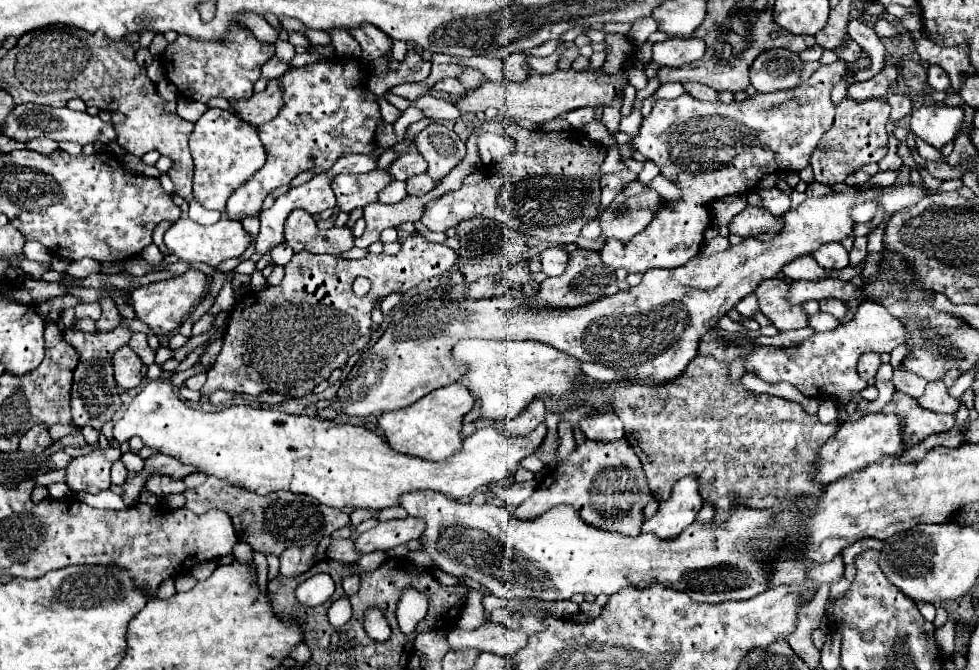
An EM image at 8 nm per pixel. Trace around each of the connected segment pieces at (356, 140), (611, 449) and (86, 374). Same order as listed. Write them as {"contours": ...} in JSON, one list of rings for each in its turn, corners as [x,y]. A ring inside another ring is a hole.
{"contours":[[[[348,60],[346,64],[336,64],[336,62],[318,62],[302,68],[290,68],[286,74],[280,76],[282,80],[282,90],[284,90],[284,108],[278,112],[274,120],[268,124],[262,124],[258,128],[258,136],[266,148],[266,164],[248,180],[248,184],[242,184],[232,196],[228,198],[226,204],[226,214],[232,220],[244,220],[246,216],[256,216],[262,210],[264,198],[280,186],[286,186],[294,180],[296,174],[304,170],[314,170],[316,174],[328,170],[340,156],[346,154],[370,154],[374,150],[374,130],[380,120],[380,106],[378,102],[364,100],[364,90],[368,82],[368,70],[356,62]]],[[[586,440],[582,446],[574,448],[566,464],[550,470],[540,480],[534,494],[522,502],[514,514],[518,518],[536,518],[558,504],[572,502],[586,524],[634,538],[640,534],[644,522],[642,510],[652,498],[642,464],[626,440],[618,440],[616,444],[592,444]]],[[[120,326],[112,332],[98,332],[98,334],[84,334],[84,332],[72,332],[68,330],[64,334],[64,340],[76,348],[80,362],[74,370],[74,384],[72,384],[72,420],[76,428],[92,426],[98,432],[104,428],[104,424],[112,422],[122,406],[118,384],[114,380],[114,364],[112,356],[116,350],[128,344],[130,330],[126,326]]]]}

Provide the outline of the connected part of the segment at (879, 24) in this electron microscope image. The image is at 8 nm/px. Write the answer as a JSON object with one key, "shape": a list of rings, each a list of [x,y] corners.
{"shape":[[[880,18],[880,20],[876,20],[876,24],[874,24],[874,32],[876,32],[878,38],[890,38],[890,36],[894,36],[898,30],[896,30],[886,18]]]}

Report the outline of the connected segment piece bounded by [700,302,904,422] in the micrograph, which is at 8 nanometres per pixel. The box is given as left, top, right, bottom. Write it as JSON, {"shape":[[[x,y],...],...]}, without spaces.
{"shape":[[[862,302],[858,306],[858,312],[854,314],[854,320],[840,324],[838,328],[828,330],[826,334],[814,332],[812,338],[790,348],[756,346],[756,344],[746,344],[746,346],[724,344],[724,336],[720,336],[716,328],[712,328],[700,338],[700,356],[712,356],[726,364],[732,364],[738,358],[744,358],[746,372],[756,374],[764,382],[770,382],[770,384],[790,382],[808,398],[836,398],[840,402],[838,420],[844,422],[848,418],[846,414],[848,400],[854,394],[868,388],[868,382],[862,380],[856,370],[860,356],[864,352],[876,352],[876,354],[892,352],[900,344],[904,344],[902,322],[896,320],[884,306],[874,302]]]}

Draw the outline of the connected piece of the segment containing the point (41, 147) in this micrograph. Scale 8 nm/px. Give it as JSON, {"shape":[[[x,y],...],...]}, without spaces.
{"shape":[[[40,138],[40,140],[34,140],[34,142],[28,142],[28,148],[36,150],[36,152],[40,152],[44,156],[50,156],[50,154],[54,154],[54,152],[60,150],[58,142],[50,140],[50,138]]]}

